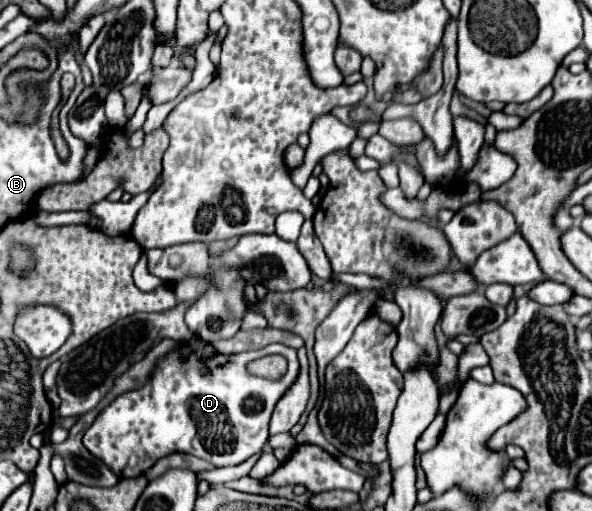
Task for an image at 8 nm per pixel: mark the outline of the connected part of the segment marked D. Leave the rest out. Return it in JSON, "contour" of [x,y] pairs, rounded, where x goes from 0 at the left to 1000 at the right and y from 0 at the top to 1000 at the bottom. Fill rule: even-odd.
{"contour":[[[306,671],[299,683],[285,687],[279,699],[265,706],[262,722],[255,726],[242,757],[211,765],[208,773],[194,777],[194,785],[184,789],[164,812],[157,832],[140,851],[140,871],[150,879],[154,890],[171,898],[201,937],[221,937],[231,926],[245,926],[272,894],[282,894],[289,886],[329,890],[356,902],[363,914],[404,910],[417,902],[424,890],[444,883],[444,871],[454,855],[458,808],[475,773],[480,773],[498,748],[503,728],[502,687],[475,671],[461,671],[434,687],[370,695],[367,703],[353,699],[350,706],[340,706],[316,671]],[[451,695],[478,695],[485,703],[485,728],[475,742],[466,746],[434,742],[417,726],[417,710]]]}

